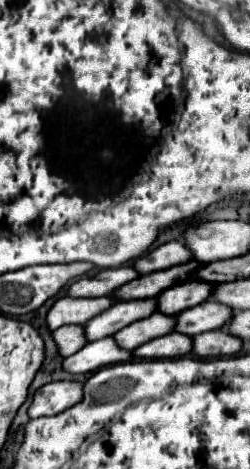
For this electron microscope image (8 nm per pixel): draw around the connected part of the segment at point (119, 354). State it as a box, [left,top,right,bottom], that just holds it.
[64,338,132,374]

